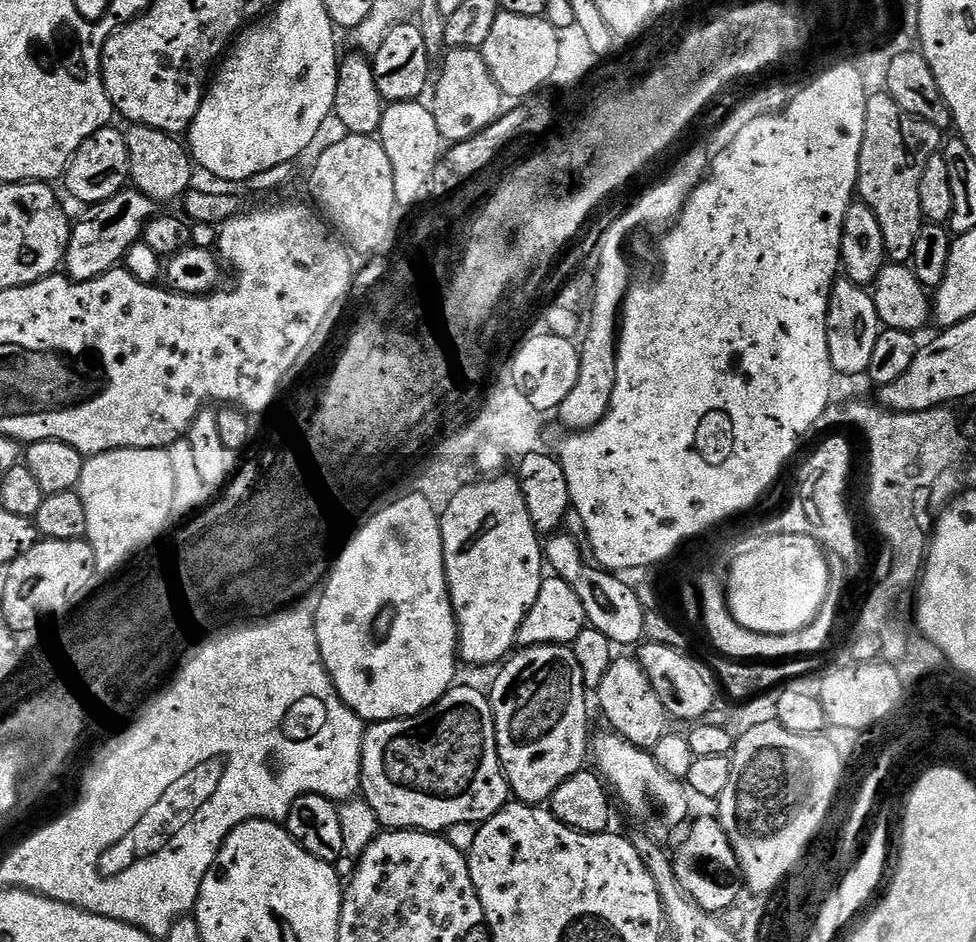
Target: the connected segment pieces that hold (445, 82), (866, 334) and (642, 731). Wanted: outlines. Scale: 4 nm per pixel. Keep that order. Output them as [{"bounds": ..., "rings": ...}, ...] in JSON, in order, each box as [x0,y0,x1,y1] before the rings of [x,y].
[{"bounds":[430,48,506,141],"rings":[[[474,48],[451,49],[443,57],[440,69],[440,81],[434,84],[436,97],[430,100],[430,107],[445,141],[468,140],[499,120],[506,108],[506,97],[486,66],[483,51]]]},{"bounds":[828,278,882,376],"rings":[[[847,278],[837,279],[828,299],[828,349],[833,373],[856,376],[867,373],[870,357],[882,331],[873,293]]]},{"bounds":[598,659,669,750],"rings":[[[613,659],[610,670],[606,670],[606,678],[602,678],[598,695],[600,708],[604,711],[609,726],[612,727],[609,729],[623,740],[629,740],[635,748],[652,750],[669,731],[668,711],[662,706],[662,698],[658,698],[650,678],[642,670],[639,659]]]}]

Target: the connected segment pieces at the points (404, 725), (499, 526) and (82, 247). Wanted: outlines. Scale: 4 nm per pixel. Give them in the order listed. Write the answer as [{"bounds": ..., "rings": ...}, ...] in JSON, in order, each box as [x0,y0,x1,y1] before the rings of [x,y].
[{"bounds":[360,686,510,833],"rings":[[[453,686],[449,688],[447,694],[435,704],[421,712],[418,716],[408,716],[405,720],[382,720],[372,722],[367,725],[362,742],[362,766],[360,767],[360,792],[362,798],[374,810],[378,820],[385,829],[388,830],[415,830],[417,832],[443,833],[449,828],[459,824],[481,825],[485,820],[489,820],[494,814],[498,814],[504,809],[505,804],[510,800],[510,789],[508,780],[504,777],[504,771],[498,758],[496,749],[496,723],[492,717],[492,701],[487,695],[484,696],[476,688],[459,688]]]},{"bounds":[440,475,546,665],"rings":[[[515,475],[495,476],[467,484],[451,499],[450,506],[446,506],[440,516],[448,598],[456,611],[458,656],[463,663],[465,660],[468,664],[499,665],[517,647],[518,626],[522,626],[530,606],[534,606],[540,582],[546,575],[542,540],[534,522],[530,522],[530,510],[526,510],[526,498],[520,489],[519,479]]]},{"bounds":[66,190,158,280],"rings":[[[125,190],[106,202],[95,205],[89,220],[73,227],[72,239],[68,241],[66,272],[73,280],[97,280],[106,272],[113,271],[116,264],[127,257],[128,251],[135,248],[143,237],[149,220],[157,215],[158,205],[146,194],[135,190]]]}]

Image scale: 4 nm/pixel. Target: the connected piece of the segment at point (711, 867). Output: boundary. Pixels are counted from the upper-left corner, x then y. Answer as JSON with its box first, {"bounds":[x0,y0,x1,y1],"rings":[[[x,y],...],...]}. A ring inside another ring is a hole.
{"bounds":[672,816,742,914],"rings":[[[704,816],[701,820],[693,819],[690,827],[687,829],[688,837],[680,844],[680,849],[674,852],[672,856],[672,866],[674,874],[678,878],[678,882],[682,886],[682,890],[686,890],[686,894],[695,904],[702,906],[713,914],[723,913],[725,910],[733,907],[737,903],[736,900],[740,896],[740,888],[742,892],[742,873],[740,870],[740,862],[736,857],[734,846],[730,842],[730,838],[722,830],[719,819]]]}

